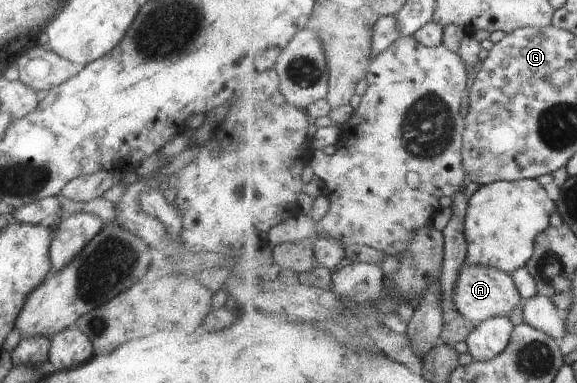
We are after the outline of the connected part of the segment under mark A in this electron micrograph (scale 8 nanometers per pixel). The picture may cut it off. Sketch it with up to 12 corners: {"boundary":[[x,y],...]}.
{"boundary":[[465,265],[453,308],[475,324],[520,303],[512,275]]}

